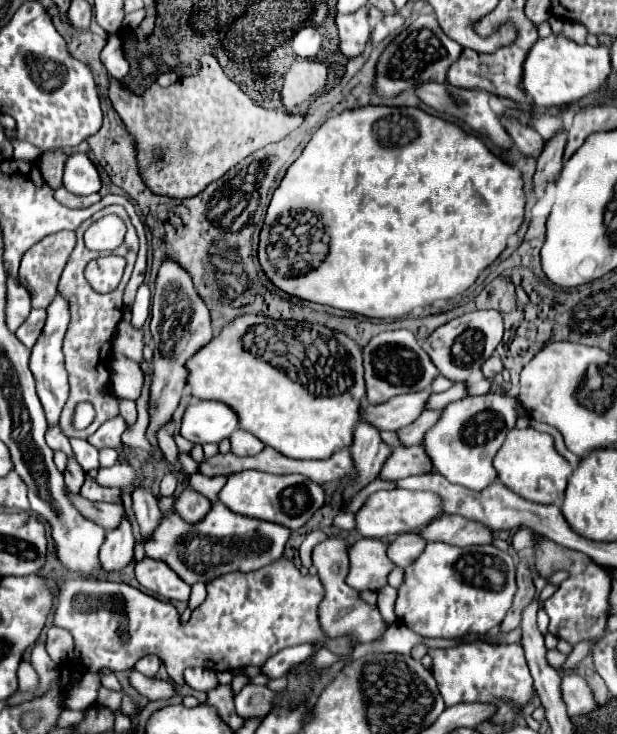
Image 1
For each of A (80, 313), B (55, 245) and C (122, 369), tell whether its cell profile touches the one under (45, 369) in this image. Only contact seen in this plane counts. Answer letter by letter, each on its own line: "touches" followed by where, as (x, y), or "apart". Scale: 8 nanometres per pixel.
A: touches (63, 353)
B: touches (52, 299)
C: apart

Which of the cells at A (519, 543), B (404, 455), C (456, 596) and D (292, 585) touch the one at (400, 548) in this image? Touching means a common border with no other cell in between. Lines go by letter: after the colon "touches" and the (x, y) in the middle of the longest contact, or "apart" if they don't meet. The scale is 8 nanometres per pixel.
A: apart
B: apart
C: touches (417, 557)
D: apart

